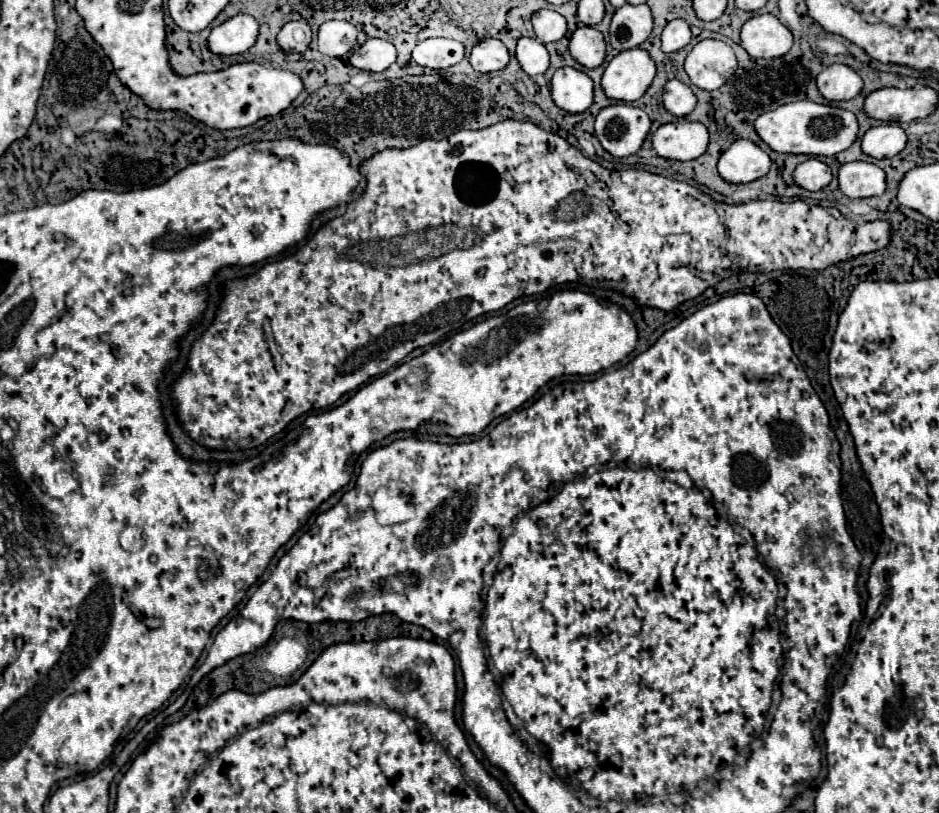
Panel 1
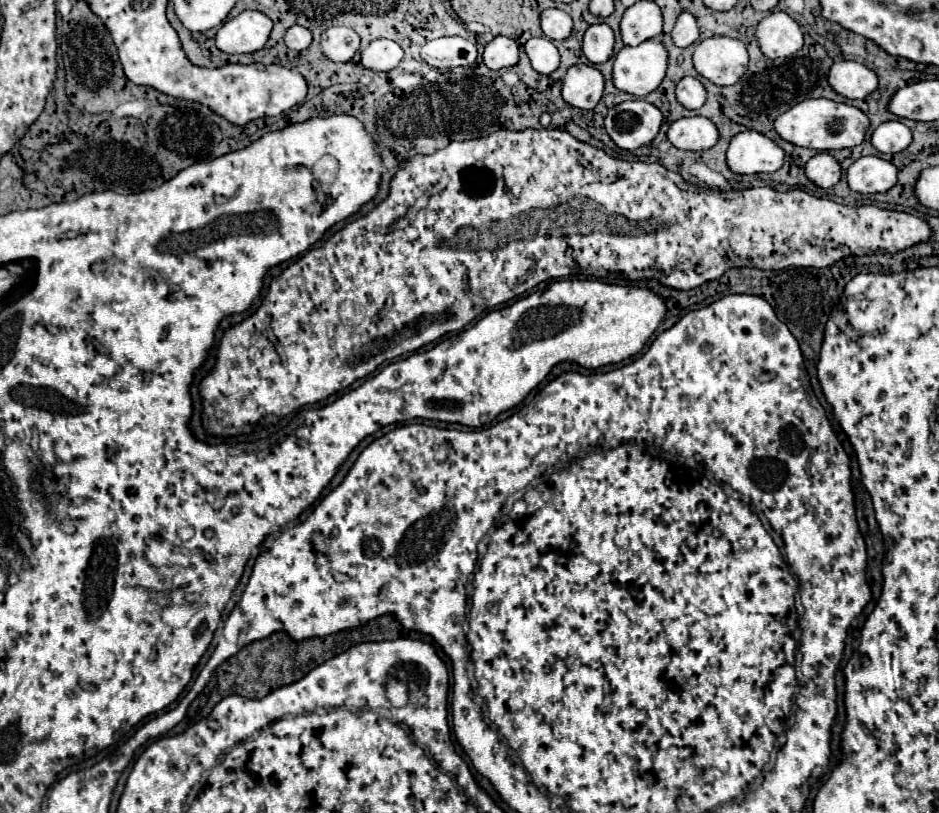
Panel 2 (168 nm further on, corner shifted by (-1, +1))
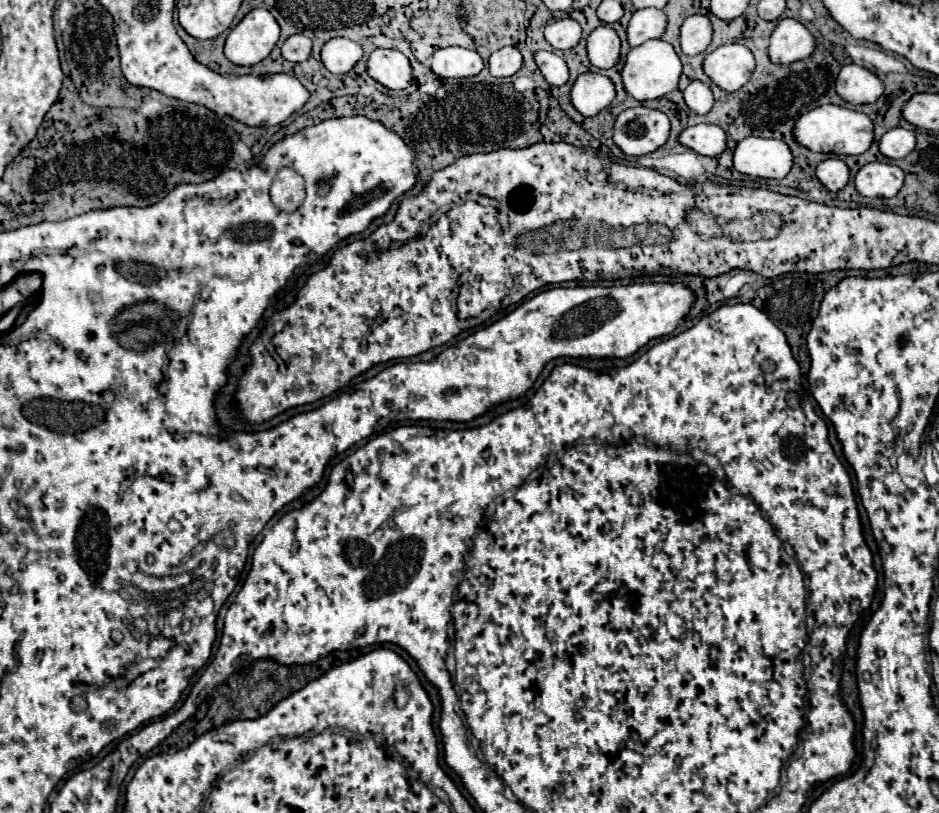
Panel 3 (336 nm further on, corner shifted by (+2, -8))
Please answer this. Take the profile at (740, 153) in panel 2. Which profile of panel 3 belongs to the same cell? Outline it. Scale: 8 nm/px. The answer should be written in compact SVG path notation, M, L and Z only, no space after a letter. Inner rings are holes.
M750 136L738 142L734 150L734 168L740 174L782 180L792 168L792 154L780 140Z

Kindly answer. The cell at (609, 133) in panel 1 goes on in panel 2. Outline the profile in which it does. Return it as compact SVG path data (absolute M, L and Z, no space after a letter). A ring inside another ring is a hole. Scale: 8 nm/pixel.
M631 99L609 109L605 129L617 147L635 151L649 145L663 123L663 113L645 99Z

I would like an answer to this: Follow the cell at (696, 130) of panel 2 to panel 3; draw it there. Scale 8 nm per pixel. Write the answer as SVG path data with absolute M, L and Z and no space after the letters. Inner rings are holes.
M696 124L686 128L680 134L680 144L702 154L702 156L718 156L726 148L726 134L716 124Z

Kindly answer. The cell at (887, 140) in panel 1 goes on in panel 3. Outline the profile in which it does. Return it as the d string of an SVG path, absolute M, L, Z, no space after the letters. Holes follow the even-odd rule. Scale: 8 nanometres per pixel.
M892 128L888 130L880 142L878 142L878 148L880 152L886 156L886 158L904 158L908 152L912 152L912 148L916 146L916 138L910 130L904 130L904 128Z

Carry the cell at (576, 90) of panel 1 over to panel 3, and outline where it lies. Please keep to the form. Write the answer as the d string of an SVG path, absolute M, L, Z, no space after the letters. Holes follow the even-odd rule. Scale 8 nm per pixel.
M586 72L580 74L570 90L570 100L572 106L582 114L582 116L594 116L598 114L602 108L610 106L614 100L616 92L614 92L614 84L602 76L602 74L594 74L594 72Z

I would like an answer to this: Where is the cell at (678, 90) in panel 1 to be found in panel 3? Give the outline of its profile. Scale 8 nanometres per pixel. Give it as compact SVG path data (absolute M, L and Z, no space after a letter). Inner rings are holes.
M694 80L684 90L684 102L694 114L708 114L714 104L714 96L706 84Z

